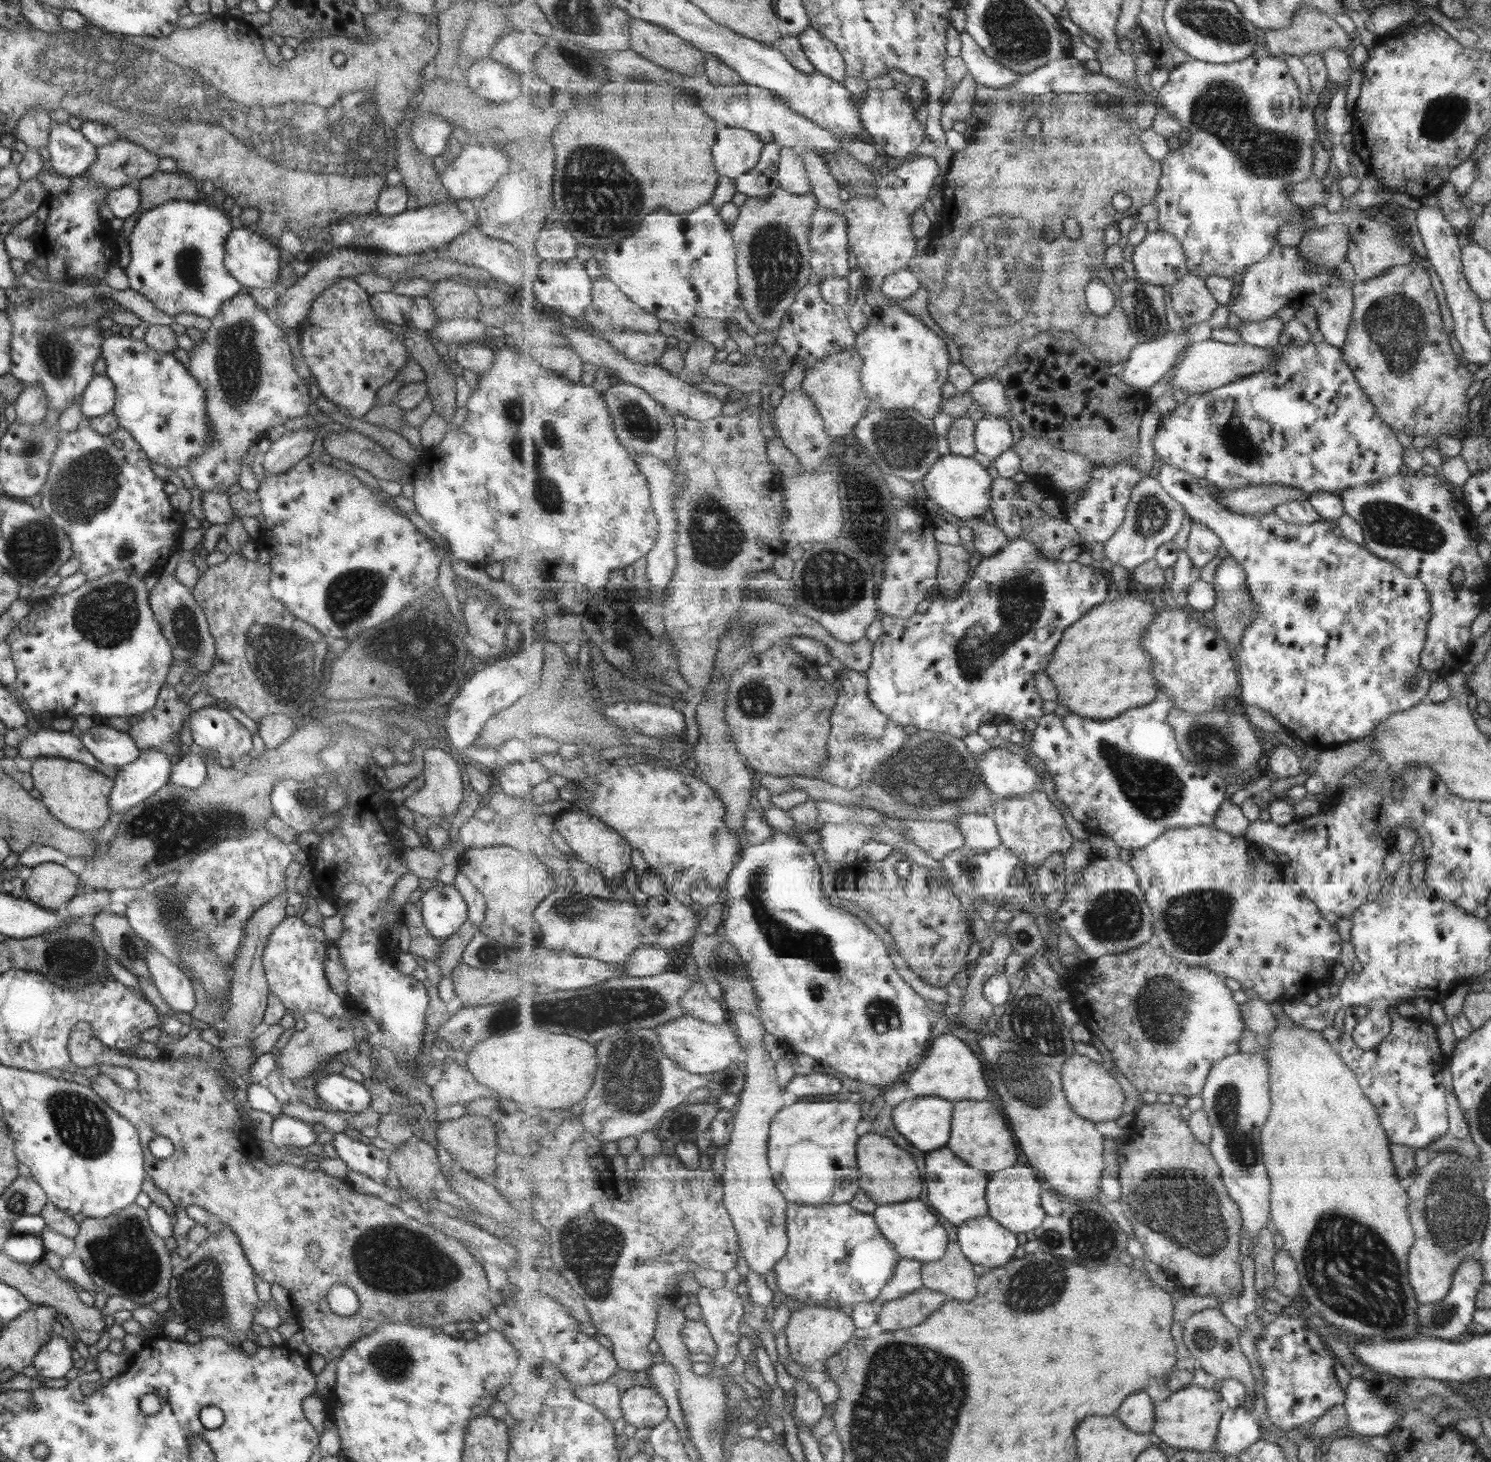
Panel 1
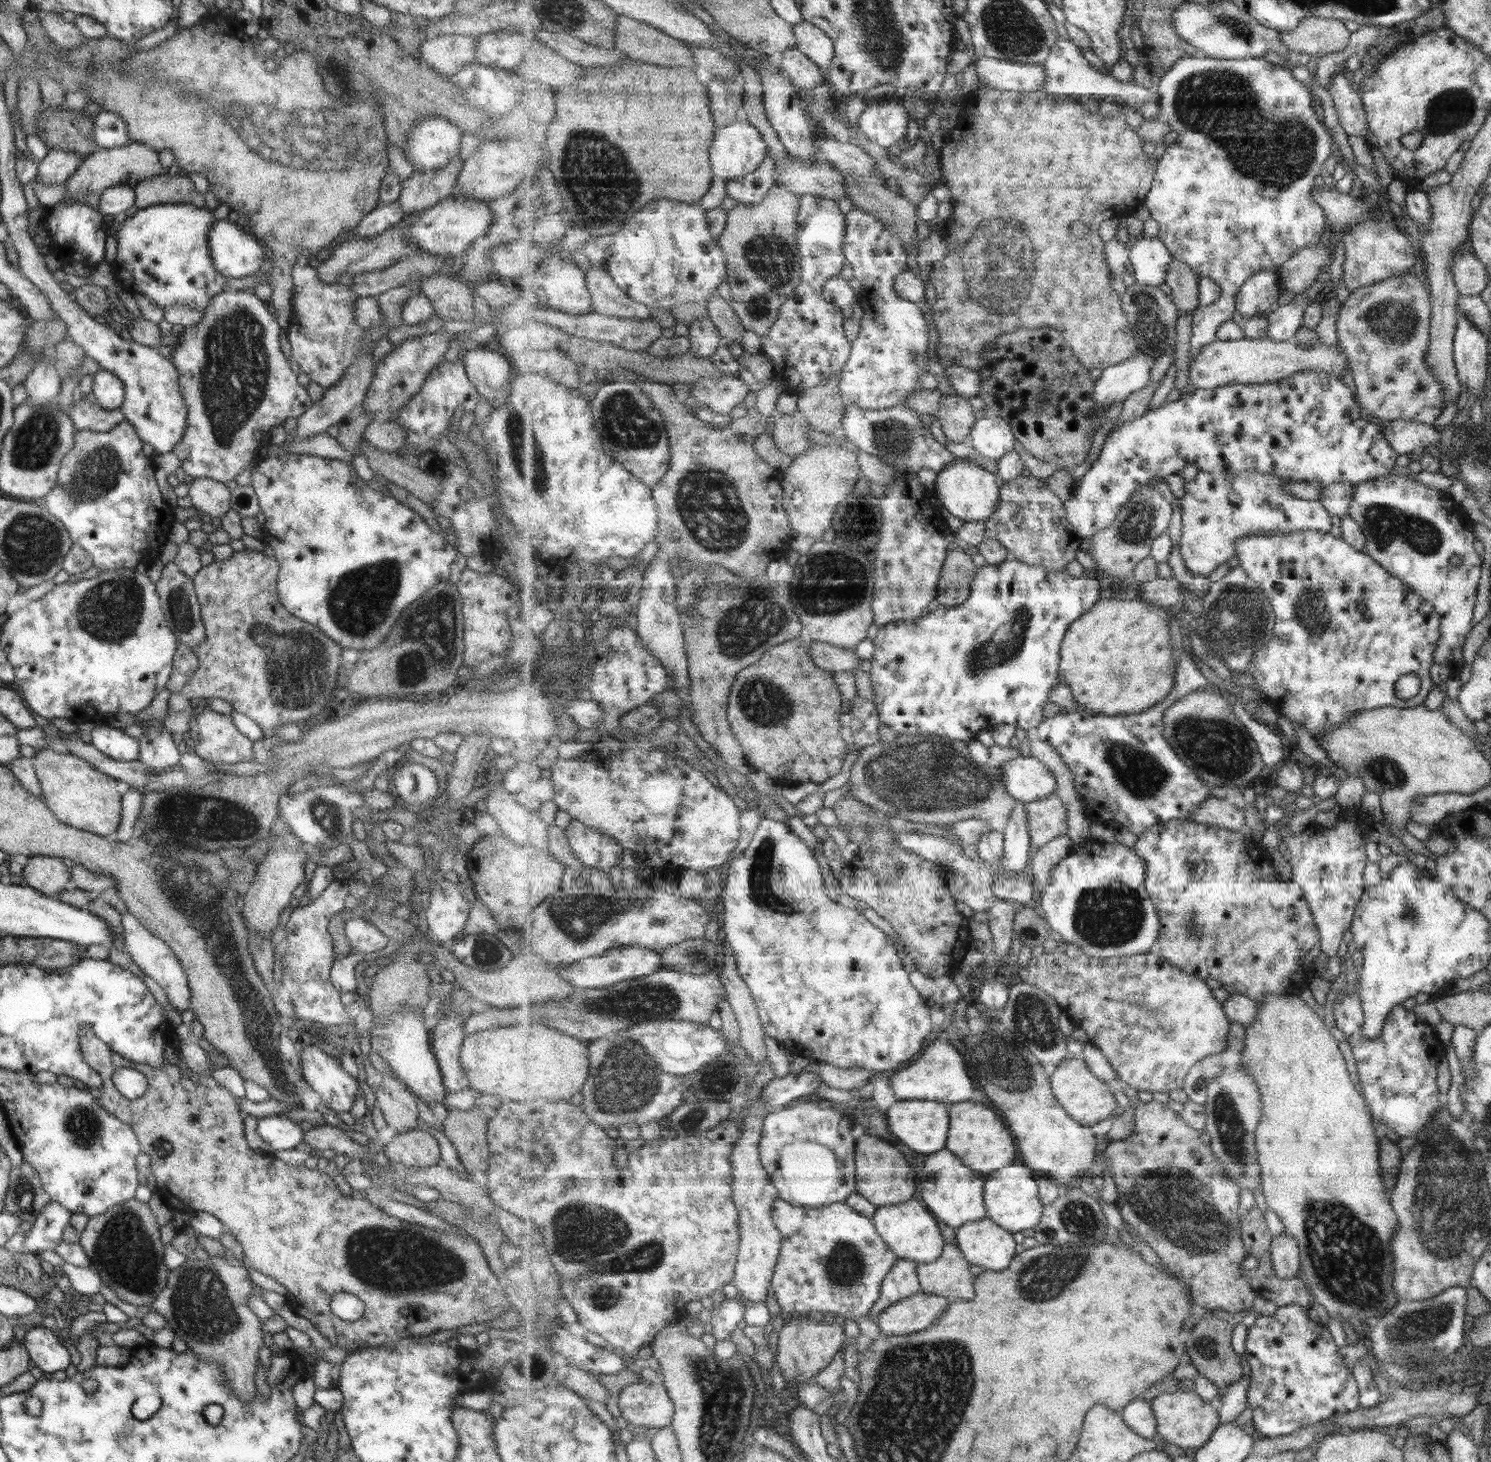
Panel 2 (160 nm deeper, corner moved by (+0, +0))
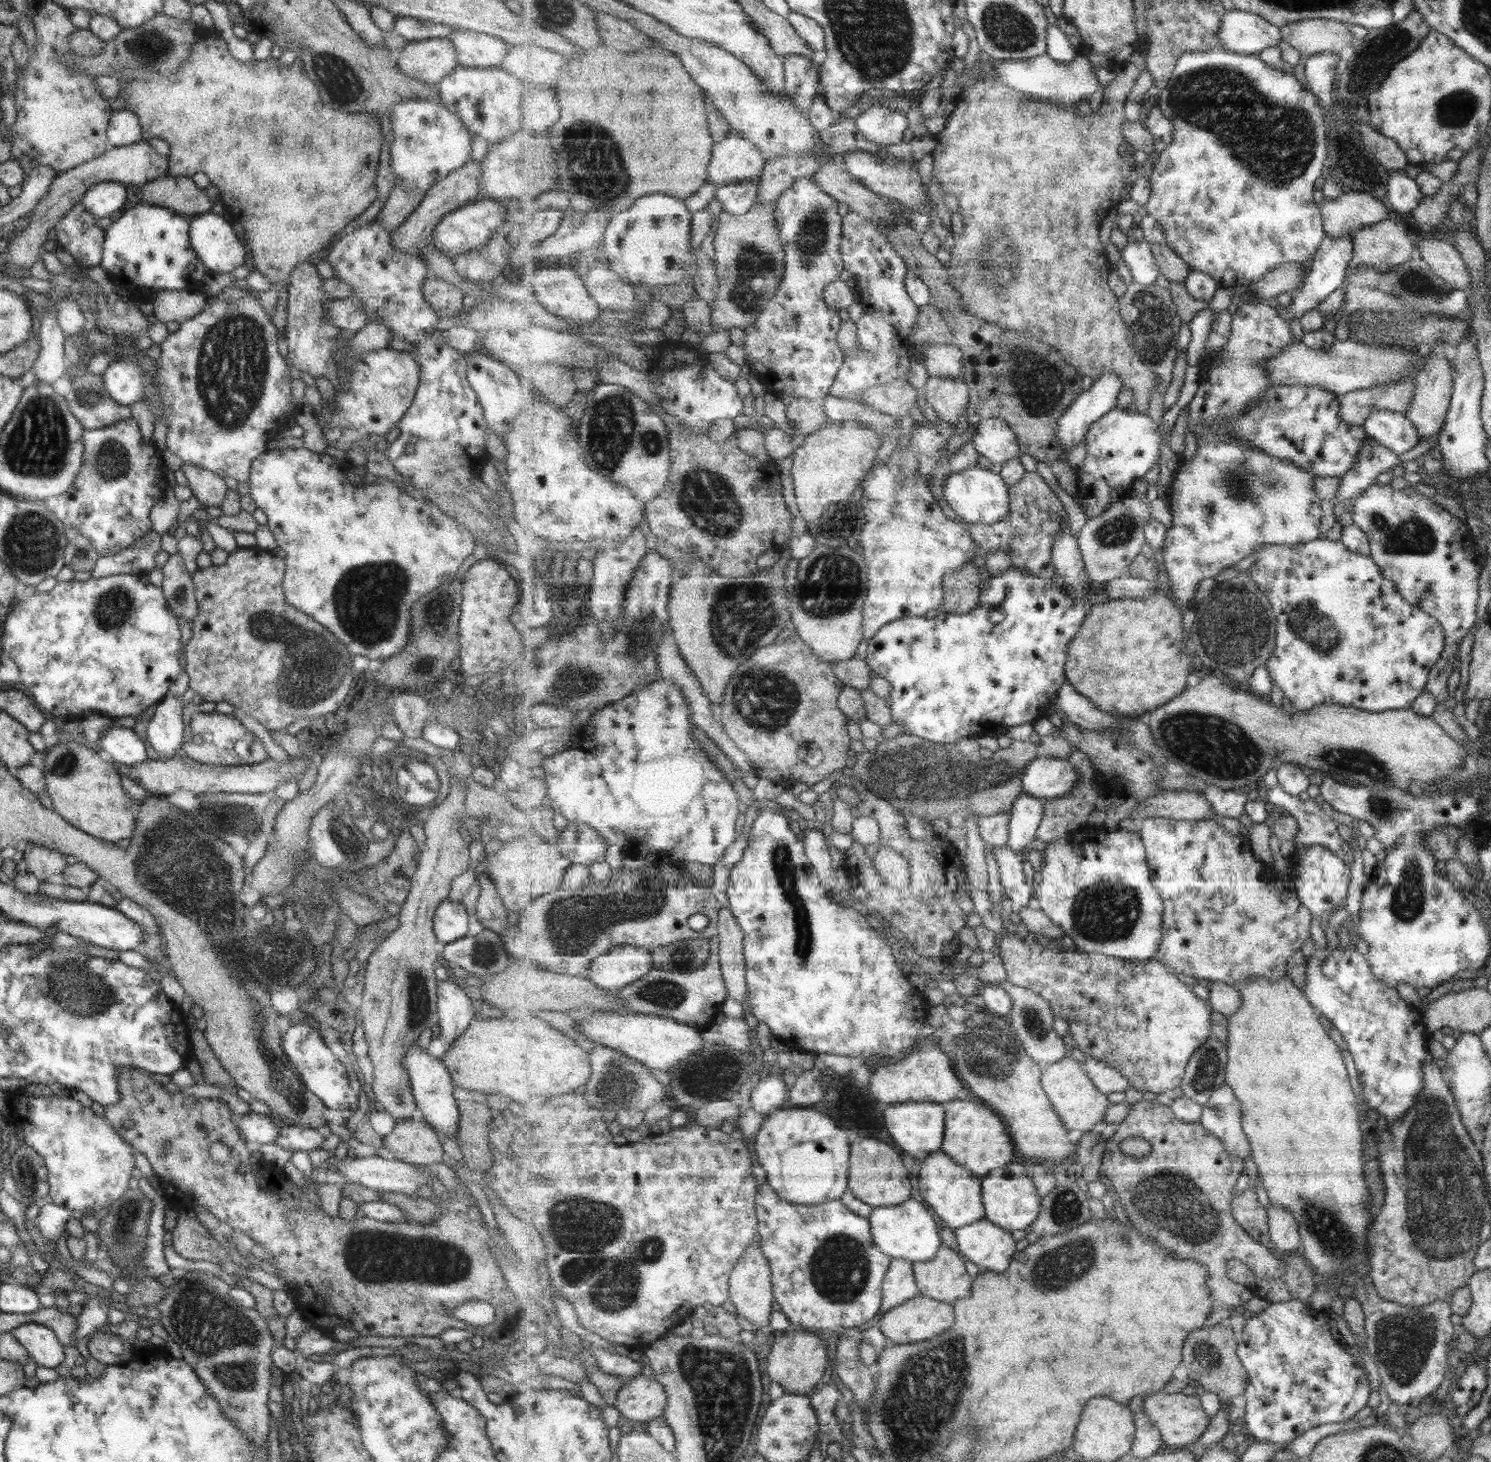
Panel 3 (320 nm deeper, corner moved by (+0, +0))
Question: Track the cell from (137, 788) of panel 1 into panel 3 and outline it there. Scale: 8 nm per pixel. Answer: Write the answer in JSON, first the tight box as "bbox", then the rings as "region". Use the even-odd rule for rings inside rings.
{"bbox":[142,694,183,759],"region":[[[165,694],[155,706],[155,712],[146,722],[146,734],[142,737],[153,747],[156,755],[170,759],[180,752],[183,739],[181,721],[182,700],[173,694]]]}

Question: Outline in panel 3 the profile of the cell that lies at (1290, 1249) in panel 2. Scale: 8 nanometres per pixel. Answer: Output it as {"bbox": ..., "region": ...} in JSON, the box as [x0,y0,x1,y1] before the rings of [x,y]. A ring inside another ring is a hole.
{"bbox":[1268,1204,1302,1253],"region":[[[1271,1204],[1268,1209],[1270,1237],[1279,1251],[1294,1253],[1302,1250],[1297,1220],[1286,1206]]]}

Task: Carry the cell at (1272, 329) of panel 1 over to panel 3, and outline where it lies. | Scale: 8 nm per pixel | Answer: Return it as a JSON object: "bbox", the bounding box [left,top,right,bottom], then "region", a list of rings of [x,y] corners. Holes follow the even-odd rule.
{"bbox":[1278,234,1351,322],"region":[[[1351,234],[1344,237],[1327,237],[1325,236],[1320,242],[1319,248],[1312,259],[1311,271],[1305,278],[1306,283],[1292,293],[1292,301],[1287,307],[1278,306],[1278,313],[1287,321],[1291,322],[1291,318],[1301,318],[1307,310],[1313,310],[1314,306],[1331,294],[1339,287],[1346,276],[1347,263],[1351,260]]]}

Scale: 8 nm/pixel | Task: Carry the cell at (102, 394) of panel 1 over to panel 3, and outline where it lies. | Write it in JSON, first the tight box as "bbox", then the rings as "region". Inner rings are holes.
{"bbox":[102,361,144,407],"region":[[[113,361],[102,372],[102,381],[119,406],[130,407],[144,398],[144,370],[133,361]]]}

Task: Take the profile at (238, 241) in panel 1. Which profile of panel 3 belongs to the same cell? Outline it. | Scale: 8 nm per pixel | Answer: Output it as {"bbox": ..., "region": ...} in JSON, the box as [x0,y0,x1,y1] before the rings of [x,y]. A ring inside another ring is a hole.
{"bbox":[188,209,248,273],"region":[[[218,209],[191,216],[188,222],[188,241],[195,257],[203,264],[208,273],[229,273],[244,265],[248,254],[242,240],[235,236],[232,226],[221,217]]]}

